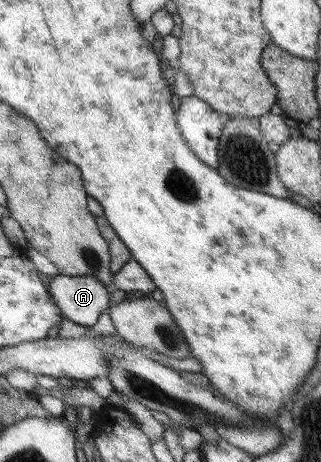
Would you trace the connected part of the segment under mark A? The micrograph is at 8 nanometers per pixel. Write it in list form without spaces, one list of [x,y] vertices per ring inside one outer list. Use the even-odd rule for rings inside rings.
[[[56,274],[48,283],[51,300],[60,315],[72,323],[90,327],[109,307],[110,287],[92,276]]]

